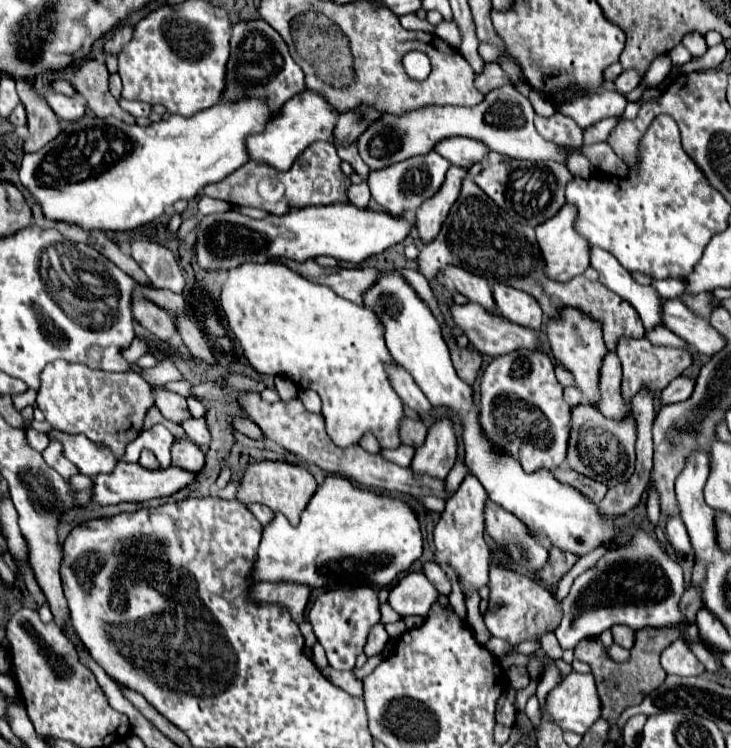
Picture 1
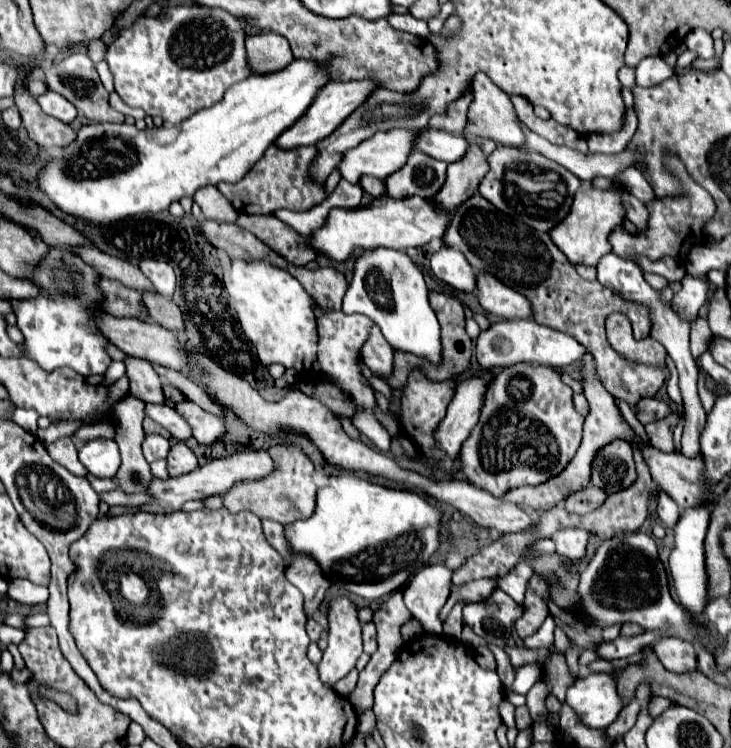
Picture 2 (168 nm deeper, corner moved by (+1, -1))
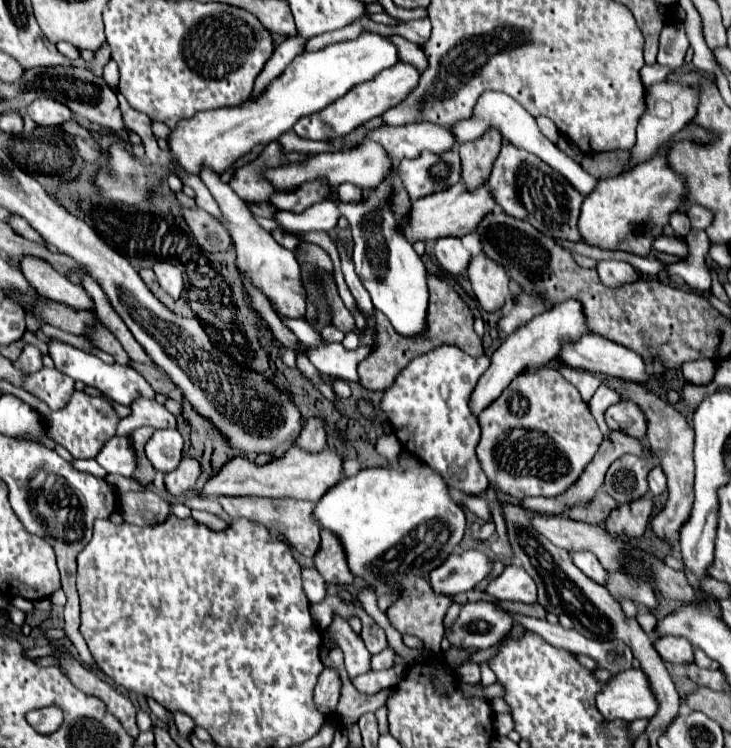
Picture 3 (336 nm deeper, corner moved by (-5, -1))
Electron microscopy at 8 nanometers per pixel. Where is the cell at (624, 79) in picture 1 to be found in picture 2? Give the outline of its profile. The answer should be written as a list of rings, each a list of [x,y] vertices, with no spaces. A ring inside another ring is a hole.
[[[660,55],[648,57],[636,67],[636,85],[654,87],[656,83],[662,83],[664,79],[668,79],[672,75],[674,75],[674,69],[668,67]]]

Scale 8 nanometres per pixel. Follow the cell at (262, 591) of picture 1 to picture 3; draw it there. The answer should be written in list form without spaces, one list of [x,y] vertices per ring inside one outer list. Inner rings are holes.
[[[320,529],[320,537],[320,551],[314,557],[316,569],[326,583],[350,585],[354,575],[350,575],[350,569],[346,567],[346,551],[342,551],[342,543],[338,543],[338,537],[326,529]]]

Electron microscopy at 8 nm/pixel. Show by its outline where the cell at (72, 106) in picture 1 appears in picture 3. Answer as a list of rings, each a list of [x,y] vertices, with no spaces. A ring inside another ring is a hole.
[[[50,97],[36,99],[28,107],[28,115],[32,117],[34,123],[38,123],[42,127],[56,127],[56,125],[70,121],[70,117],[72,117],[72,113],[66,105],[58,103],[56,99],[50,99]]]

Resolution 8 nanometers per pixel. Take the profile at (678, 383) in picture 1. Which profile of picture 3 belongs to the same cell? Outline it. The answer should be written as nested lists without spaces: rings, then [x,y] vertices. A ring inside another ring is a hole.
[[[620,401],[606,411],[606,423],[612,431],[622,431],[634,439],[646,437],[646,417],[644,413],[630,401]]]

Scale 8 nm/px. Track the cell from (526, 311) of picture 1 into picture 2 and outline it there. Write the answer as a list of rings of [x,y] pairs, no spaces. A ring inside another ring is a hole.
[[[478,273],[478,301],[486,313],[500,319],[528,319],[532,317],[532,305],[524,295],[512,291],[512,287],[500,283],[488,273]]]

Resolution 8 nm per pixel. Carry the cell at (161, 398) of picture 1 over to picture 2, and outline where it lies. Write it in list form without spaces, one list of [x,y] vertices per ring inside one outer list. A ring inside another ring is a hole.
[[[128,357],[124,363],[126,375],[130,377],[130,395],[142,399],[144,403],[166,403],[162,381],[154,371],[152,363],[134,357]]]

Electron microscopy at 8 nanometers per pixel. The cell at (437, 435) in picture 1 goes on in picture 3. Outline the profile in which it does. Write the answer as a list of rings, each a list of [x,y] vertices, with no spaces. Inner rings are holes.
[[[568,299],[564,303],[550,307],[546,313],[534,317],[528,325],[524,325],[518,331],[514,331],[512,335],[508,335],[504,339],[504,343],[494,351],[488,371],[482,375],[482,379],[478,381],[478,385],[472,393],[470,407],[472,407],[474,415],[480,415],[484,411],[484,407],[488,407],[510,385],[510,381],[514,377],[518,377],[522,371],[548,365],[550,361],[554,361],[558,357],[562,343],[574,343],[586,333],[590,333],[590,329],[586,325],[586,315],[582,313],[582,303],[578,303],[576,299]]]

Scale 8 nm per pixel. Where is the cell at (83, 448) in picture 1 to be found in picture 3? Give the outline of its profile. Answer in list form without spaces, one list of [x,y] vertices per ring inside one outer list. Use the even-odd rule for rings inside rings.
[[[128,435],[120,437],[110,437],[100,453],[96,455],[96,461],[108,471],[108,473],[118,473],[124,477],[132,477],[136,469],[136,453],[132,451],[132,443]]]

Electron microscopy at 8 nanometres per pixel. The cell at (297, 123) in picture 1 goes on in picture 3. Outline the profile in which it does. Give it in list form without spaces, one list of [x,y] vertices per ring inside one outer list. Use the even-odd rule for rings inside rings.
[[[398,63],[398,65],[382,71],[380,75],[376,75],[376,79],[362,83],[358,87],[352,87],[342,99],[330,103],[330,107],[326,107],[324,111],[298,119],[298,123],[294,125],[294,131],[304,139],[326,139],[330,135],[338,135],[338,137],[348,135],[358,125],[366,123],[374,117],[380,117],[390,107],[396,107],[398,103],[402,103],[402,99],[406,99],[406,95],[410,95],[410,91],[414,91],[414,87],[418,87],[418,79],[420,79],[420,73],[414,65]]]

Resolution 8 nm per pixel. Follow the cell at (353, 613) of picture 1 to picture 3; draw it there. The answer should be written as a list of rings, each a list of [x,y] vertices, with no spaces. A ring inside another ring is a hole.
[[[326,667],[318,679],[318,685],[314,689],[314,705],[322,715],[332,715],[336,711],[338,699],[340,699],[340,677],[334,669]]]

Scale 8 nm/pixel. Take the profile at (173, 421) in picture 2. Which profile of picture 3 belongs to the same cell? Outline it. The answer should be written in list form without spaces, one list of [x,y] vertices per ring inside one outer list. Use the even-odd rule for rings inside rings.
[[[136,399],[132,403],[132,415],[128,419],[122,419],[118,425],[118,435],[130,435],[138,427],[154,427],[154,429],[166,429],[176,427],[176,417],[158,401],[154,399]]]

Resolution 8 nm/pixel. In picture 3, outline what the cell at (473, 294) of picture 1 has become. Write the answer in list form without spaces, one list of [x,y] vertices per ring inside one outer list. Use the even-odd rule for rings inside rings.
[[[442,237],[436,239],[436,259],[440,263],[442,269],[450,271],[452,275],[460,275],[464,273],[464,269],[470,263],[470,251],[462,245],[462,241],[458,237]]]

